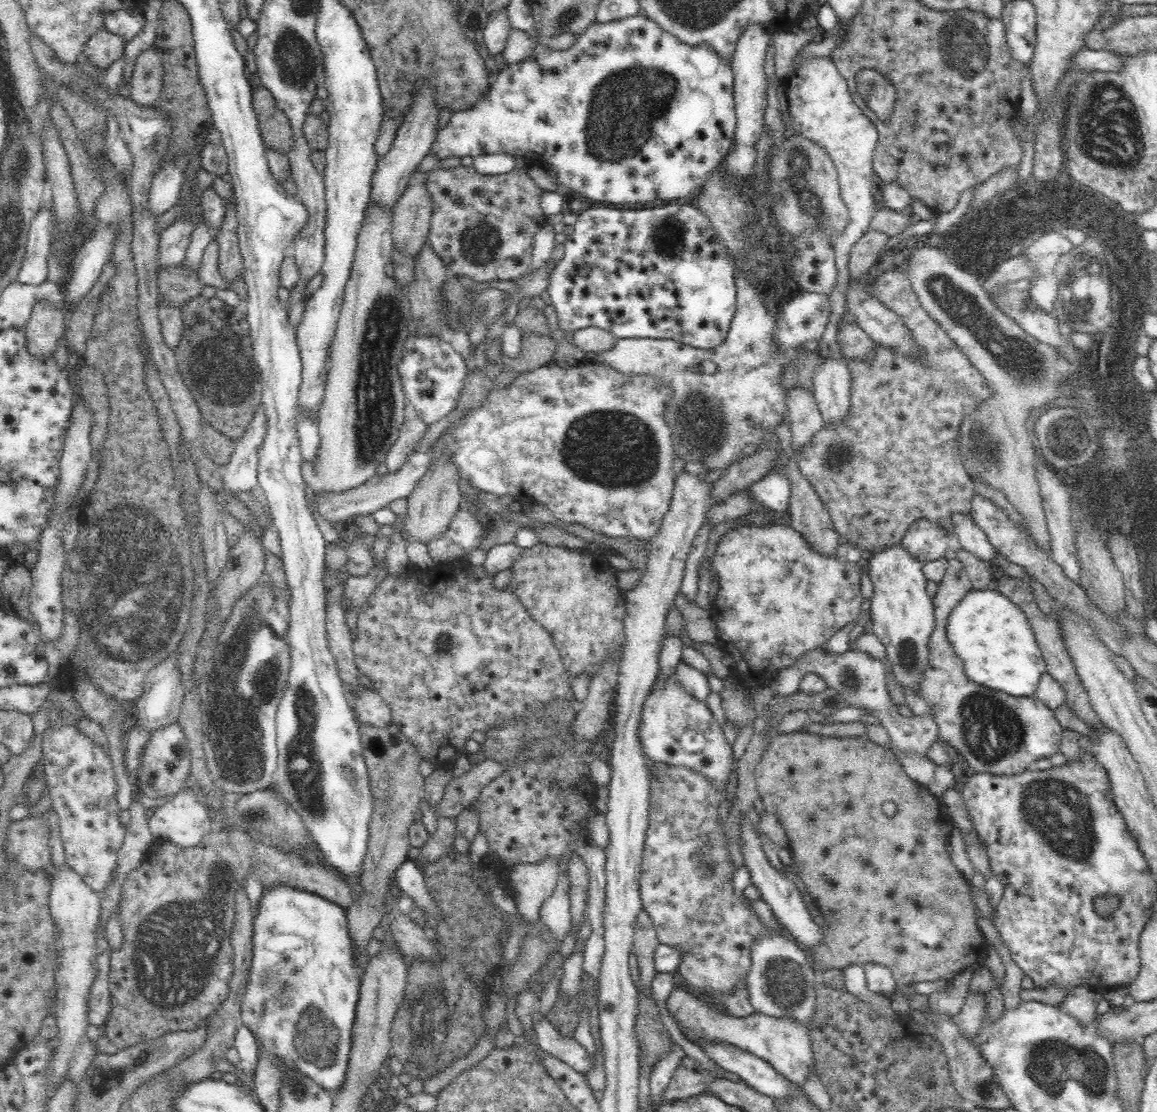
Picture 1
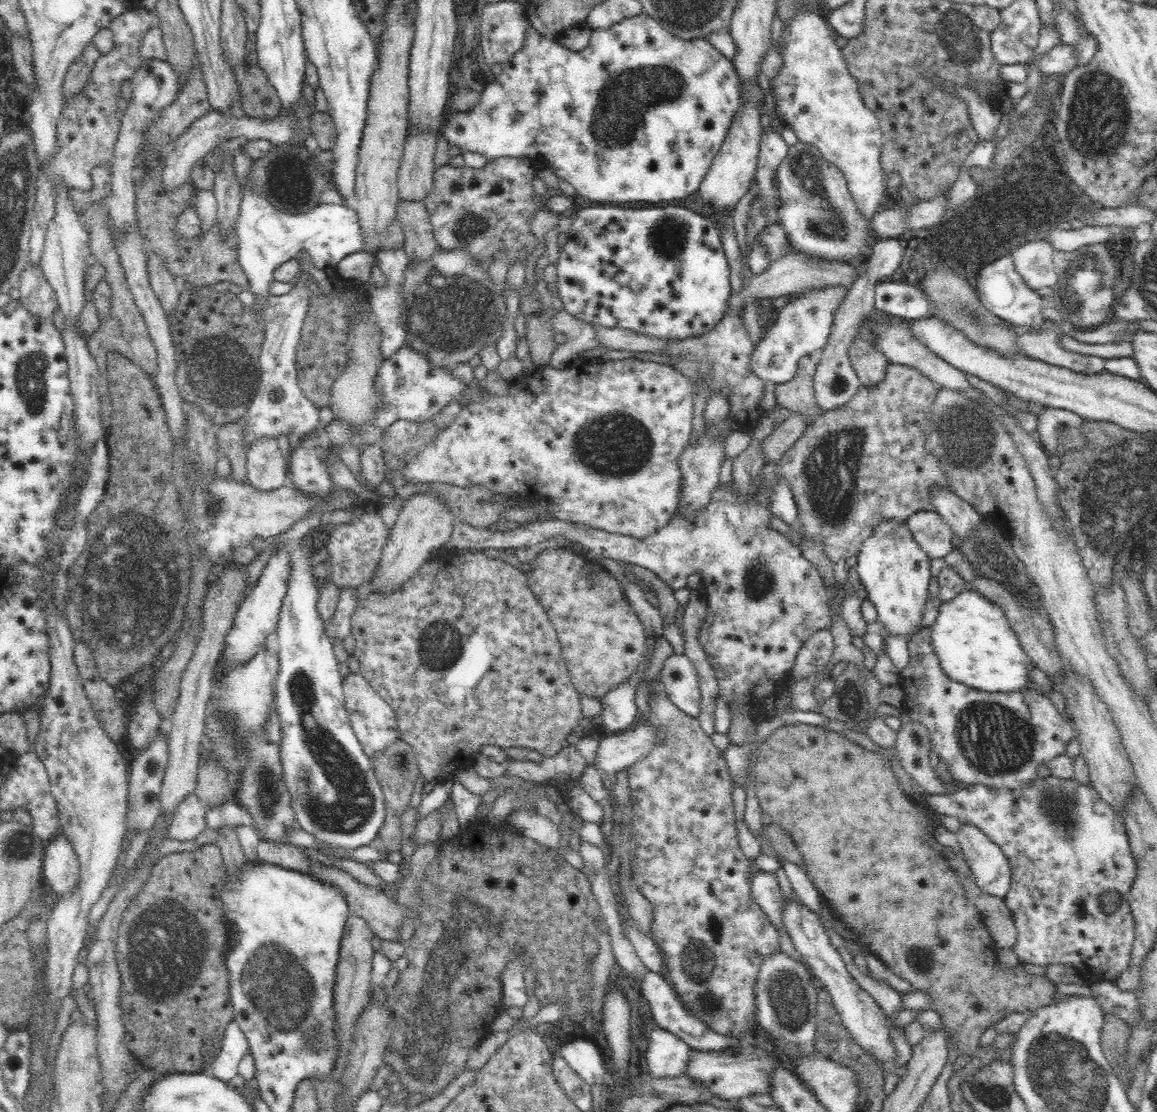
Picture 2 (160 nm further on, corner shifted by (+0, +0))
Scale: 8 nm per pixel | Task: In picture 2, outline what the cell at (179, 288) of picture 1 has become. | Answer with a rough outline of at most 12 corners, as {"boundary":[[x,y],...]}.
{"boundary":[[156,163],[136,190],[146,245],[178,281],[248,288],[235,227],[189,239],[176,235],[188,208],[188,179],[162,187]]}

